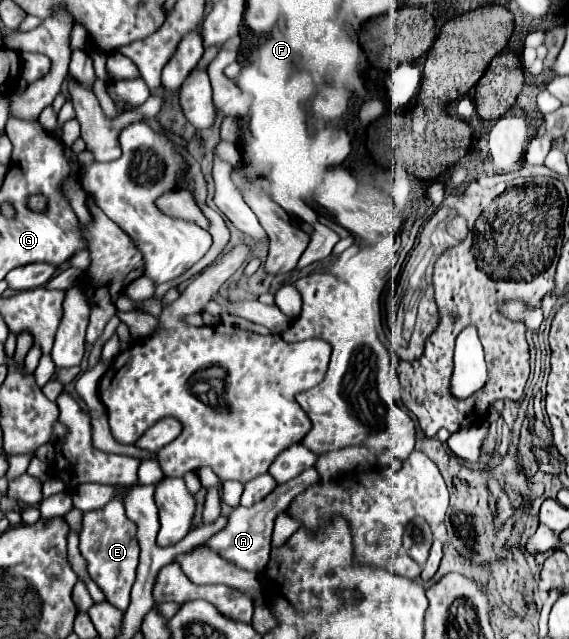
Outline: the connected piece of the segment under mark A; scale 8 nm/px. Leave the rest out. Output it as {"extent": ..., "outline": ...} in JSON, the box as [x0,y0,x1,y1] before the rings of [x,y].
{"extent":[206,466,320,572],"outline":[[[316,466],[312,468],[306,468],[300,476],[296,476],[294,480],[290,480],[288,484],[280,484],[276,486],[264,500],[256,502],[254,506],[250,508],[244,508],[244,506],[238,506],[236,510],[232,510],[230,518],[228,518],[228,524],[224,530],[220,530],[216,536],[212,536],[206,544],[220,552],[222,558],[230,560],[232,564],[236,564],[238,568],[244,568],[244,570],[250,570],[250,572],[264,572],[264,568],[268,566],[268,560],[270,560],[270,538],[272,538],[272,526],[274,526],[274,518],[282,512],[288,510],[290,502],[300,494],[304,492],[306,488],[314,486],[316,482],[320,480],[318,476],[318,470]]]}

